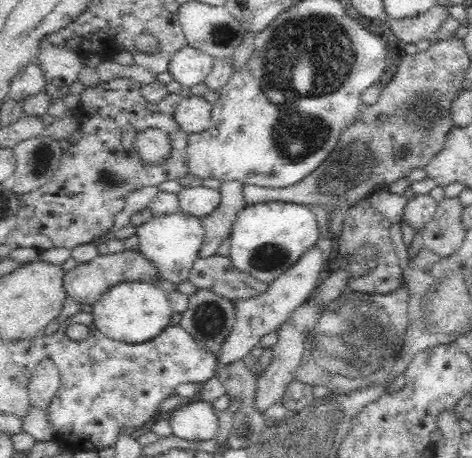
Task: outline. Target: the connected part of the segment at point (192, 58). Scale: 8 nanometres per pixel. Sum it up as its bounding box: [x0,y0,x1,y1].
[169,44,213,88]

